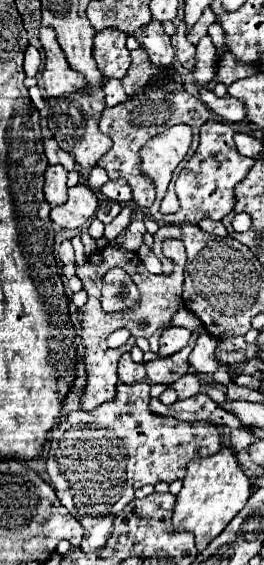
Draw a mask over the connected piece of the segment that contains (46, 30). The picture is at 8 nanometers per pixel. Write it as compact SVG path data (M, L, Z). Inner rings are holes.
M40 27L40 43L46 51L46 65L42 73L44 89L50 97L60 97L64 93L82 91L84 89L84 77L80 73L72 71L66 63L66 57L54 37L52 27Z

